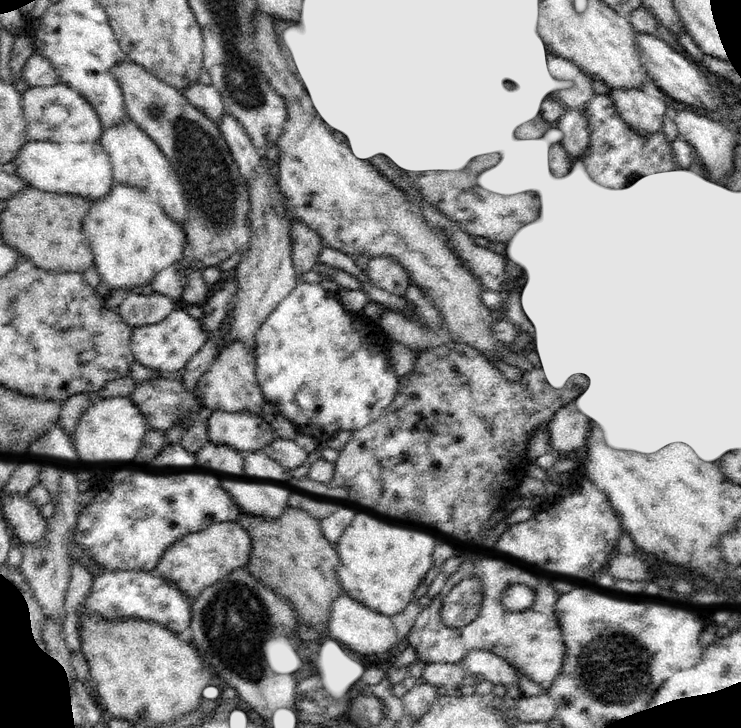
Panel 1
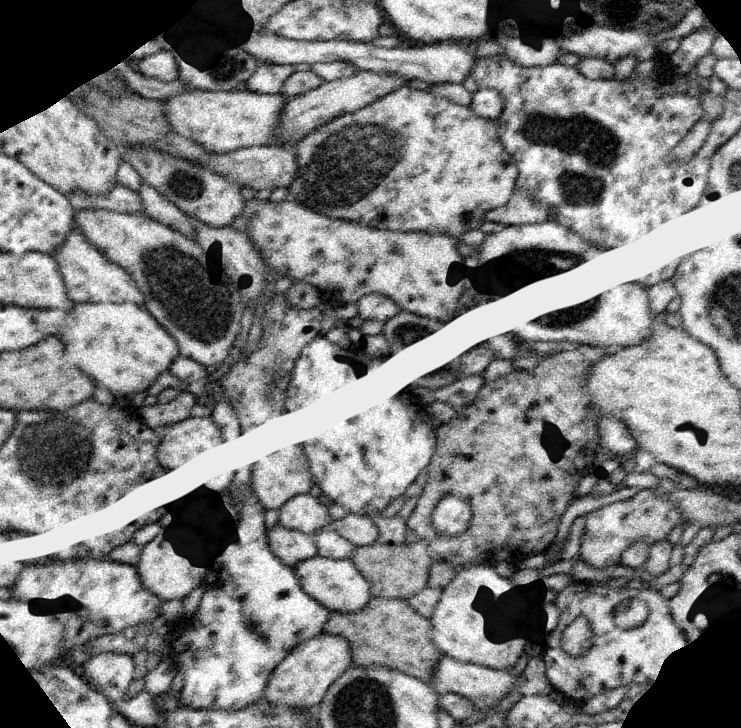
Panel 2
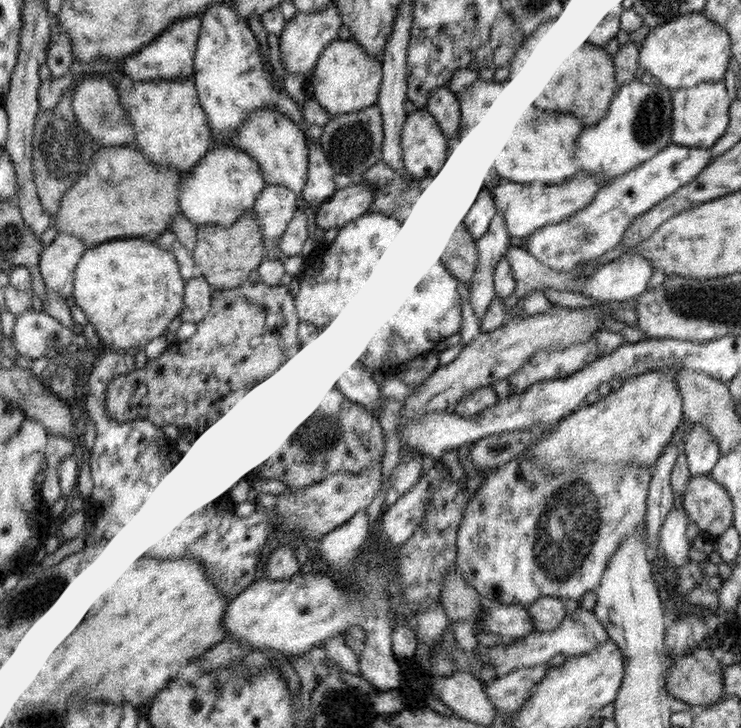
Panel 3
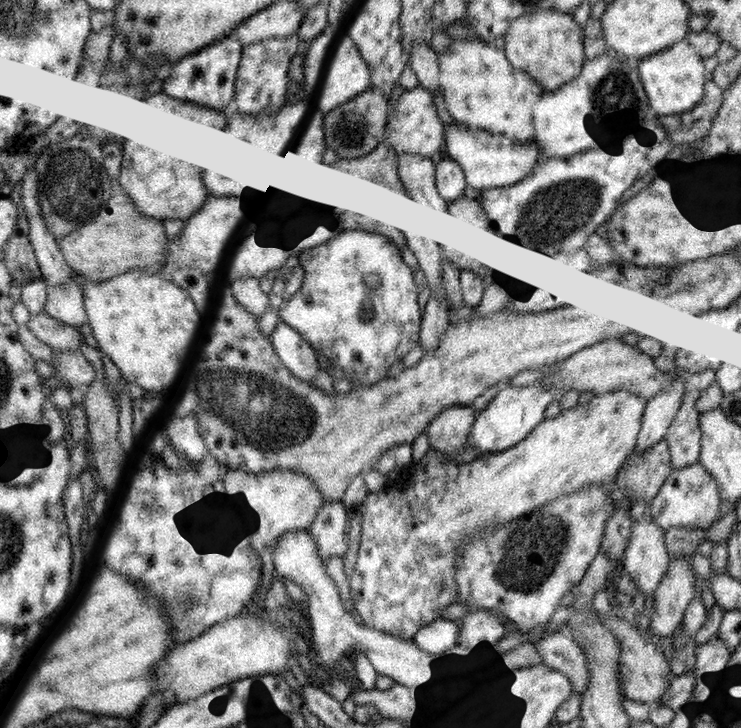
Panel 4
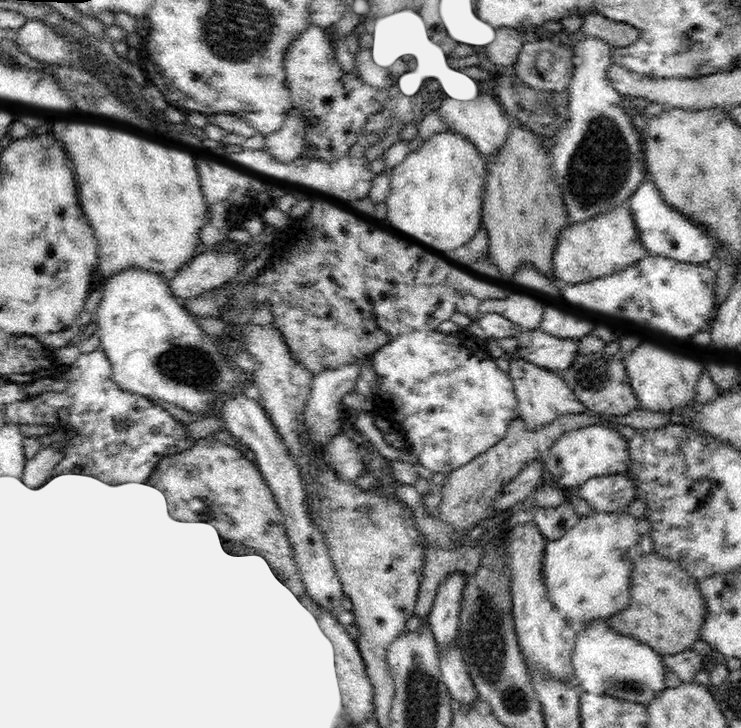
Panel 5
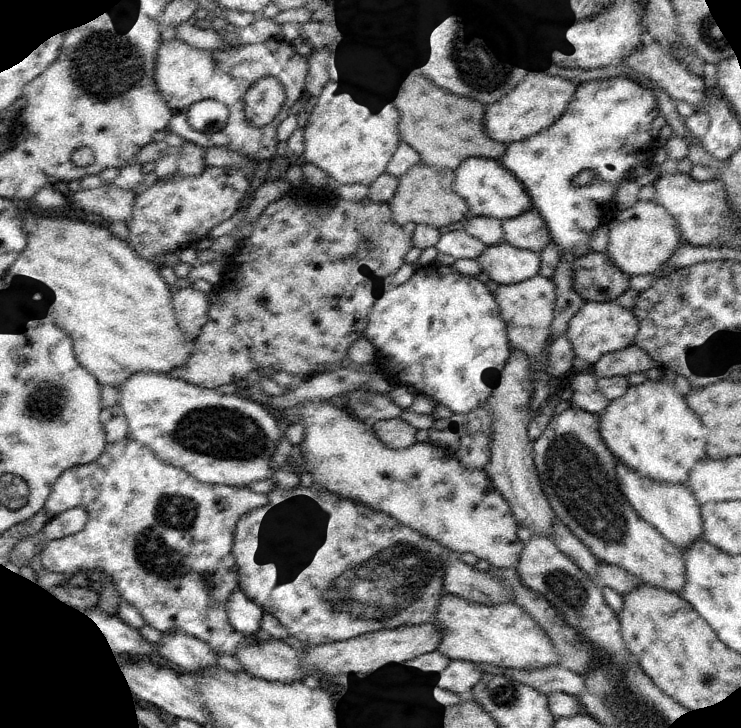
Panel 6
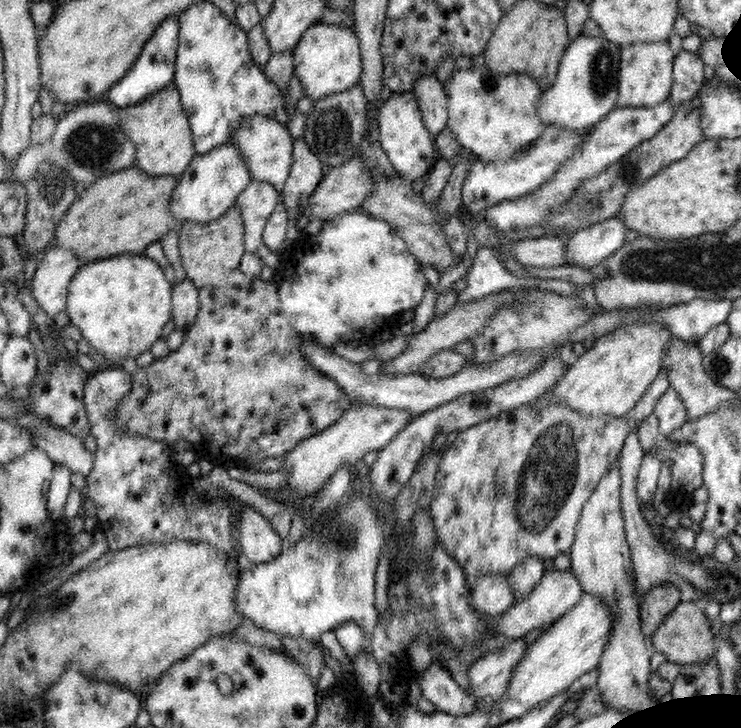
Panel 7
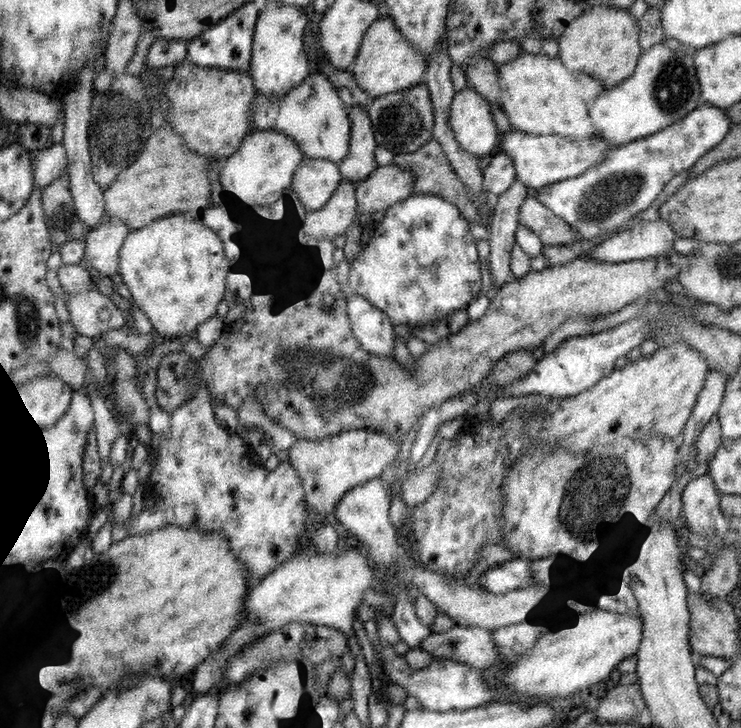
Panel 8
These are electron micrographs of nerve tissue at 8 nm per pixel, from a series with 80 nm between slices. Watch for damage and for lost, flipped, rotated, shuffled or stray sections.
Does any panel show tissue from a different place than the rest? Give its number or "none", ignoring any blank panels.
none

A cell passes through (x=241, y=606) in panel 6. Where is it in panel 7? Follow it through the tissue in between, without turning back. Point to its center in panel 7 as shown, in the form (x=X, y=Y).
(x=493, y=596)

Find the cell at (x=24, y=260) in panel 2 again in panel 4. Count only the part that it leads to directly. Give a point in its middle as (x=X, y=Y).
(x=676, y=81)

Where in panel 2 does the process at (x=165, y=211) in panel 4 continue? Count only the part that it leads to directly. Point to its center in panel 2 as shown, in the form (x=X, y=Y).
(x=300, y=677)

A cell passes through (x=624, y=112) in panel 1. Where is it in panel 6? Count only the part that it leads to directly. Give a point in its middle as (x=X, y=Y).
(x=181, y=649)

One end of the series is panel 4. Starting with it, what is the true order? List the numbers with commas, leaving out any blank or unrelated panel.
4, 8, 3, 7, 5, 1, 6, 2

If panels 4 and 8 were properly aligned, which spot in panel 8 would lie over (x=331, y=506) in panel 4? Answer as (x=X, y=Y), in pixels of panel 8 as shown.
(x=392, y=459)

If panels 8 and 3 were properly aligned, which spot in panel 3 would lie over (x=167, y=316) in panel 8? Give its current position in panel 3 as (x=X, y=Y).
(x=115, y=339)

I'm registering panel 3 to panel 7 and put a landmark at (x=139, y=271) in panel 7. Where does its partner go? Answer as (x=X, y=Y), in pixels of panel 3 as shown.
(x=156, y=259)

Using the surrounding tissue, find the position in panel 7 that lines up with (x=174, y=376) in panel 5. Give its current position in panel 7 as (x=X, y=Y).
(x=360, y=542)

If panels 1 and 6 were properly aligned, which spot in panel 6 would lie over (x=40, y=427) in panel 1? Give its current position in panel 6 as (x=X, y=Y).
(x=705, y=231)

